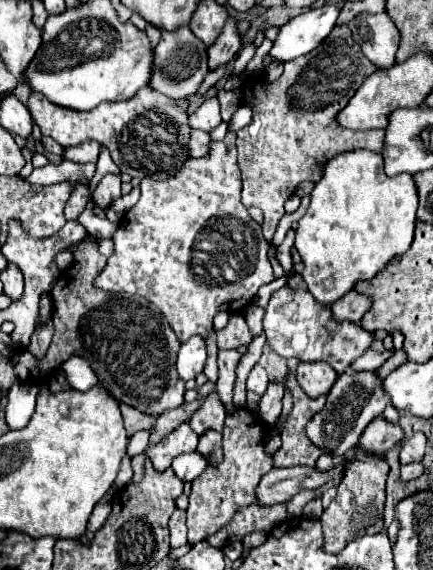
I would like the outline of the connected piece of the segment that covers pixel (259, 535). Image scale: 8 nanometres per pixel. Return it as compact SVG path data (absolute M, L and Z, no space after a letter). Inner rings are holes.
M255 531L248 535L246 535L242 540L241 543L244 548L256 548L262 545L267 540L267 534L262 531Z

